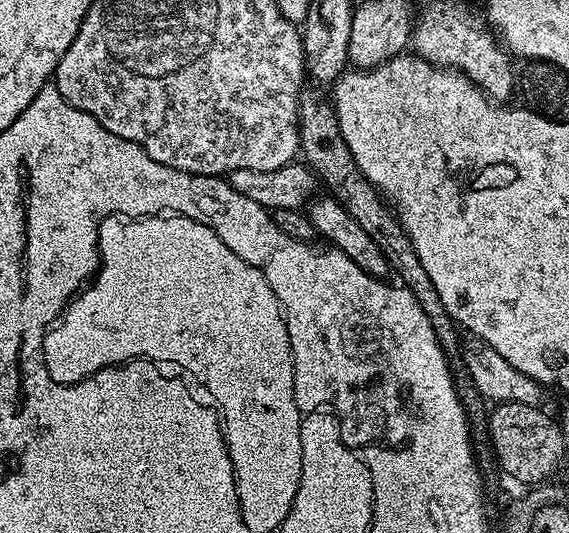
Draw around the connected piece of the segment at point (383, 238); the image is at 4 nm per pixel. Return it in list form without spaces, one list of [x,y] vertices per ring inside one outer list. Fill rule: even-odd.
[[[310,90],[299,97],[299,152],[302,163],[306,164],[320,181],[327,184],[330,195],[341,202],[357,218],[357,222],[381,246],[381,254],[385,254],[392,273],[400,276],[402,287],[410,290],[421,302],[421,310],[429,318],[433,330],[437,334],[437,342],[443,347],[448,357],[455,358],[461,352],[461,332],[451,315],[445,310],[433,282],[429,282],[429,274],[425,274],[425,266],[421,266],[421,258],[413,250],[413,242],[399,225],[399,218],[385,203],[384,197],[376,192],[375,187],[361,174],[361,170],[353,162],[353,154],[349,146],[345,146],[345,138],[339,133],[339,123],[335,117],[334,107],[327,104]]]

